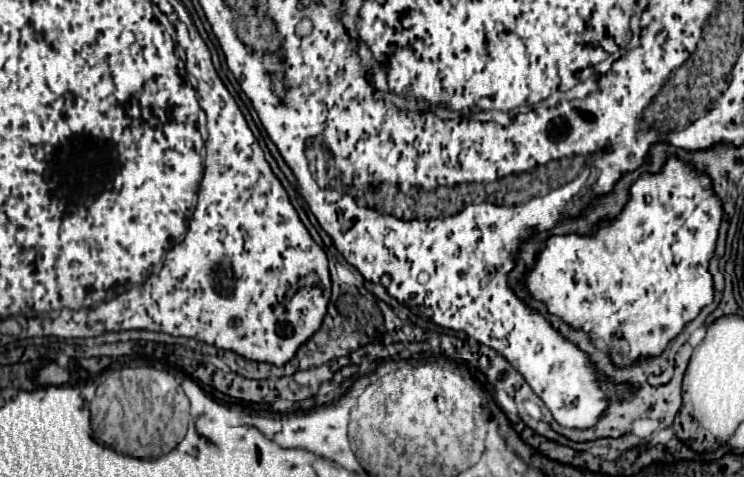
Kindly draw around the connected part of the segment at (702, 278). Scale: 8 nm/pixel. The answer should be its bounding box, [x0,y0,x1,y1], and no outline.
[522,155,722,365]

